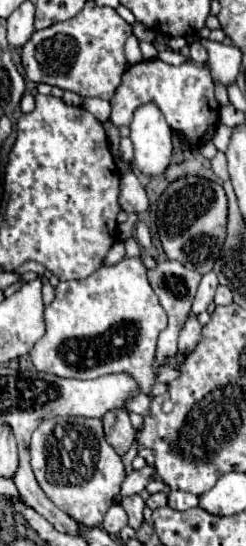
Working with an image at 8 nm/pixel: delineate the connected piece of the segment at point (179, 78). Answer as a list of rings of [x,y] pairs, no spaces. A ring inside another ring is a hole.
[[[150,59],[150,61],[140,61],[136,65],[130,65],[130,69],[122,77],[122,85],[110,99],[112,105],[110,121],[116,127],[130,125],[134,111],[142,103],[156,103],[158,109],[164,113],[170,129],[182,135],[186,145],[194,153],[214,137],[218,125],[218,113],[220,113],[220,105],[214,97],[214,83],[208,69],[198,67],[192,61],[186,61],[178,67],[168,65],[160,59]]]

